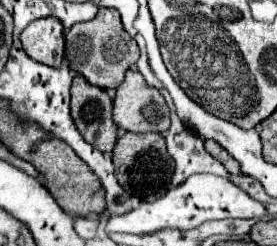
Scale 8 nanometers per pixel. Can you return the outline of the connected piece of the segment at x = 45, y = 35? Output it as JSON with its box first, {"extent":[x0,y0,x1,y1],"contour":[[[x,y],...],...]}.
{"extent":[20,17,64,67],"contour":[[[56,17],[32,21],[20,35],[24,51],[38,63],[60,67],[64,61],[64,27]]]}

